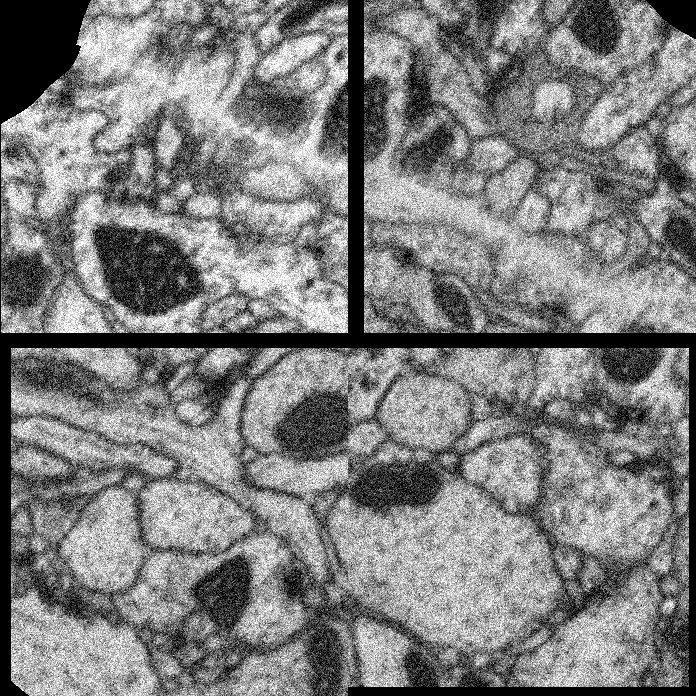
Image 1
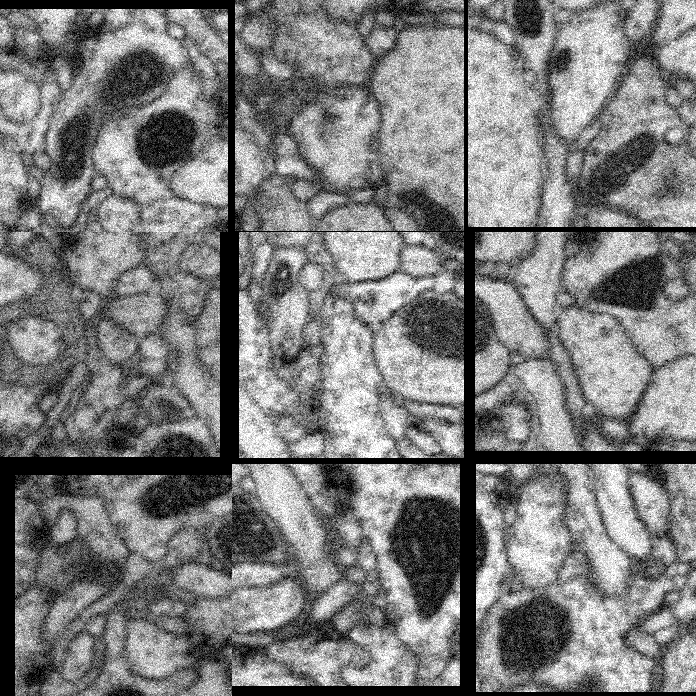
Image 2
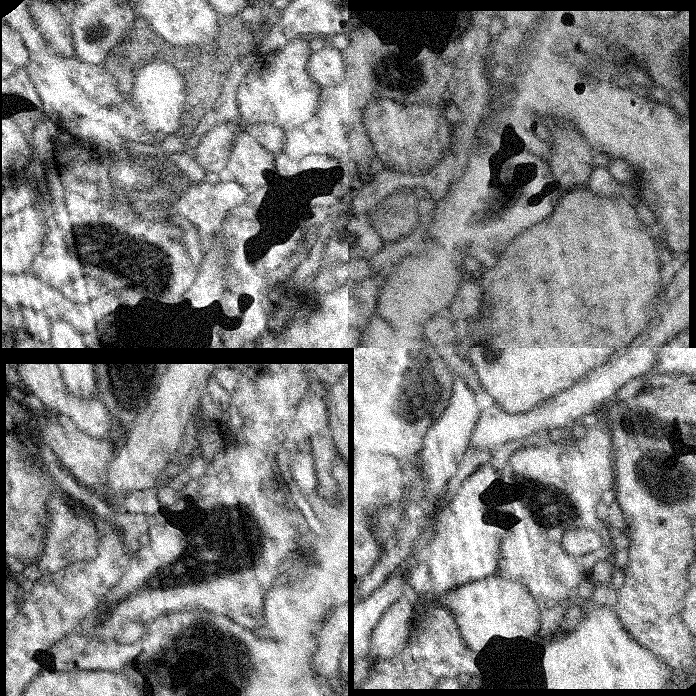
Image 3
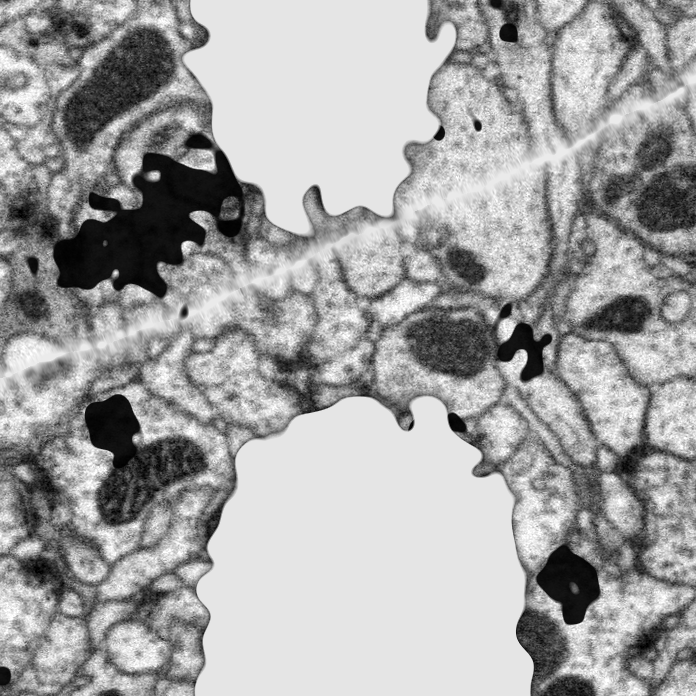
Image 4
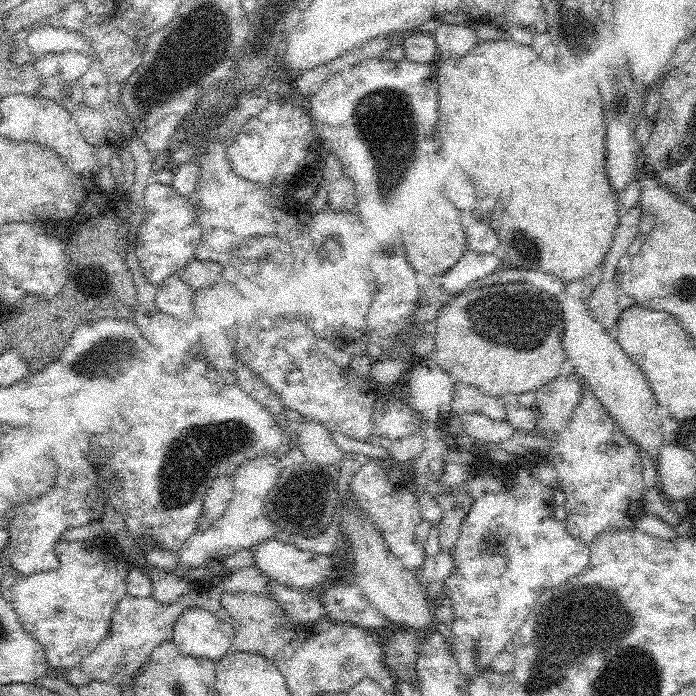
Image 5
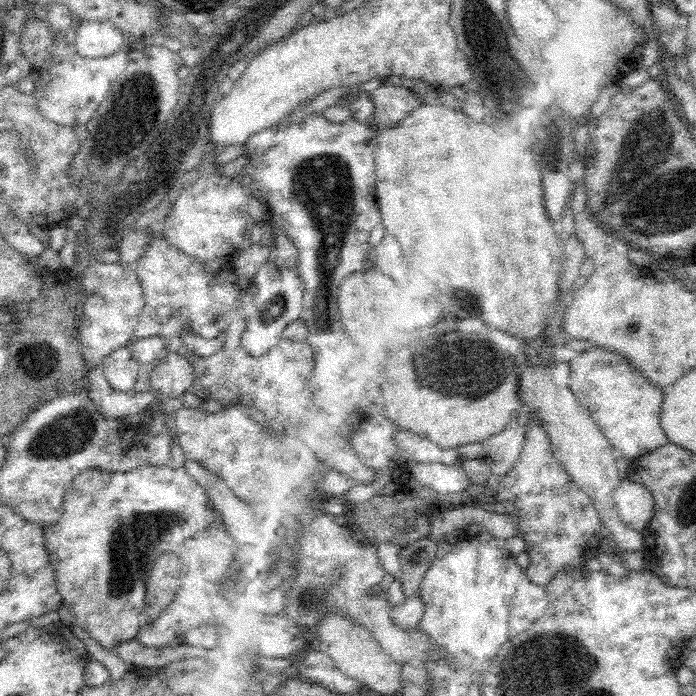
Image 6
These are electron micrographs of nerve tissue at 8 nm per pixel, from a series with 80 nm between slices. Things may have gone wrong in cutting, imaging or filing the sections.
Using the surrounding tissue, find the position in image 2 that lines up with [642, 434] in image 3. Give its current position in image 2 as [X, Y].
[623, 173]

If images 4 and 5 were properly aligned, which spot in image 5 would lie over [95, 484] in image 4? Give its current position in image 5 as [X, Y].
[157, 466]

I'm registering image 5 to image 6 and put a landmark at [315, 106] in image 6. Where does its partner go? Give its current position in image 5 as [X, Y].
[383, 39]

